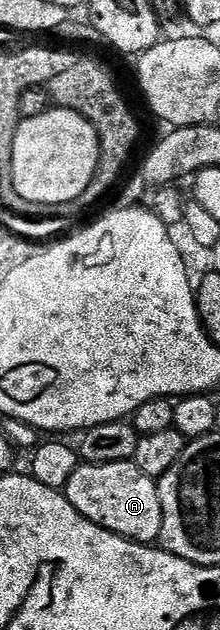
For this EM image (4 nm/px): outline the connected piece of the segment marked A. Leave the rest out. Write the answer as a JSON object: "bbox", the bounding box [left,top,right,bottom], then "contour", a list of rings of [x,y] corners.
{"bbox":[65,460,163,542],"contour":[[[134,460],[117,464],[83,462],[77,472],[69,476],[65,493],[69,504],[73,504],[73,508],[77,508],[77,512],[81,512],[81,516],[93,524],[128,538],[130,542],[159,542],[163,523],[159,483],[156,479],[145,476],[145,472],[137,468]]]}

